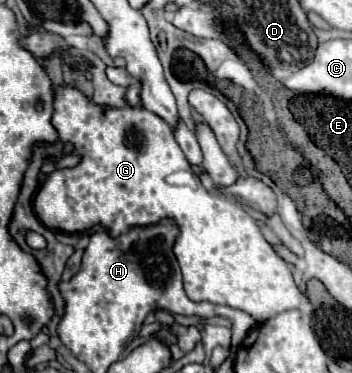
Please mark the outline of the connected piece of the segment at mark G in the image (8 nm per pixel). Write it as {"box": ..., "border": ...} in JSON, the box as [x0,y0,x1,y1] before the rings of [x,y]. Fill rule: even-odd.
{"box":[34,87,308,323],"border":[[[60,87],[54,95],[52,125],[58,129],[60,141],[70,141],[76,147],[82,161],[72,169],[54,171],[38,189],[34,197],[34,211],[48,229],[82,233],[100,223],[110,229],[112,237],[116,237],[126,233],[132,225],[150,225],[160,221],[160,217],[172,217],[180,225],[180,241],[176,241],[174,253],[182,267],[186,295],[192,301],[230,305],[246,311],[258,323],[264,323],[278,313],[298,309],[300,303],[308,301],[308,297],[294,283],[290,267],[266,241],[252,215],[230,199],[206,193],[198,176],[187,170],[190,163],[176,145],[172,129],[164,119],[146,109],[102,109],[88,101],[78,89]],[[128,133],[140,133],[142,143],[128,145]]]}

